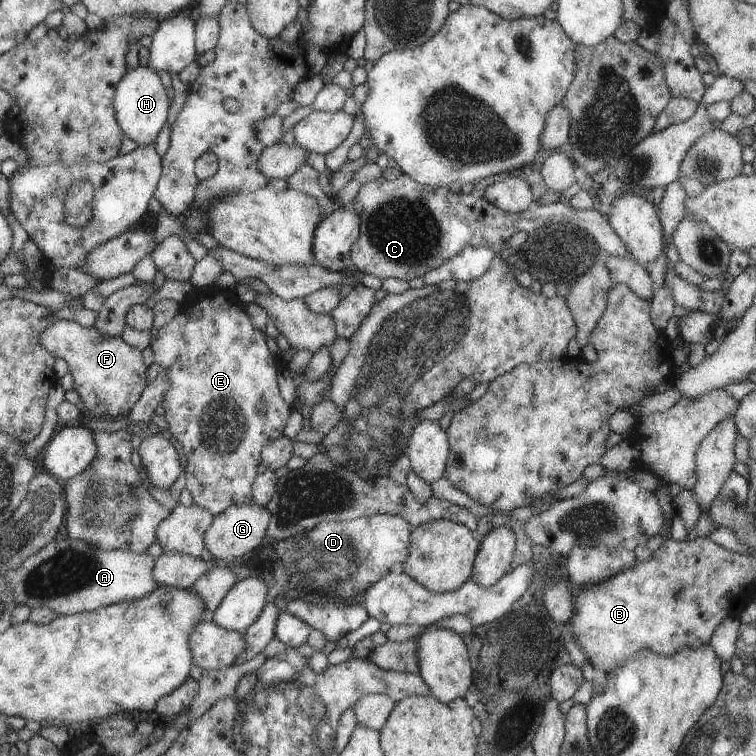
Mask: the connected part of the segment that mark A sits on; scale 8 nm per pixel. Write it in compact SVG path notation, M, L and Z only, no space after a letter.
M70 538L52 540L40 552L28 556L24 564L16 570L4 572L4 580L8 580L8 588L12 590L12 596L16 604L27 604L32 609L40 606L52 609L59 616L72 615L82 611L95 611L97 608L124 602L125 600L142 599L158 588L159 584L154 580L153 568L156 558L136 552L128 552L122 549L104 550L94 548L92 544L80 539Z

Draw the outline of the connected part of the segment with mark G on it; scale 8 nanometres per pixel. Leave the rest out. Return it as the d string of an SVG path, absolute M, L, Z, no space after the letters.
M232 504L222 514L214 516L215 520L211 528L208 528L204 536L204 542L213 558L225 565L229 564L234 558L242 556L254 548L259 547L266 534L266 529L270 522L271 512L266 506L260 504Z

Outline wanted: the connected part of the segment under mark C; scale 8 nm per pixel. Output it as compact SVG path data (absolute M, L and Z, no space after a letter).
M402 174L395 180L386 180L383 177L376 178L360 186L360 190L352 202L352 210L359 212L360 232L359 239L356 240L351 249L351 263L364 274L372 274L384 280L391 277L411 281L418 277L424 277L429 271L442 266L448 260L459 255L464 248L490 246L495 252L504 249L504 242L512 238L516 232L532 232L554 222L564 222L564 224L574 224L584 230L588 230L599 244L600 251L604 255L631 259L632 254L629 247L622 242L622 238L612 230L609 220L600 212L594 209L578 210L562 201L548 203L547 205L534 205L522 212L509 213L504 209L492 204L486 197L474 198L471 194L454 194L446 187L434 188L418 184L411 176Z

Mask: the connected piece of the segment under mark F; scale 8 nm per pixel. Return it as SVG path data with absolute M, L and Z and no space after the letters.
M56 320L56 324L42 332L40 344L66 360L68 372L74 378L73 390L80 398L76 406L93 420L129 414L147 387L148 366L144 364L143 351L129 346L121 337L104 336L95 326L84 328L78 322Z

